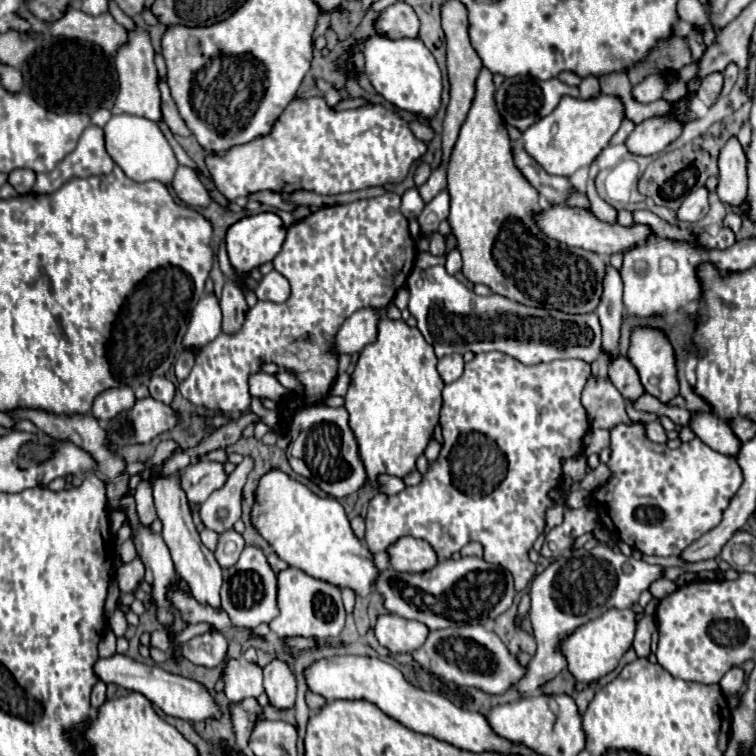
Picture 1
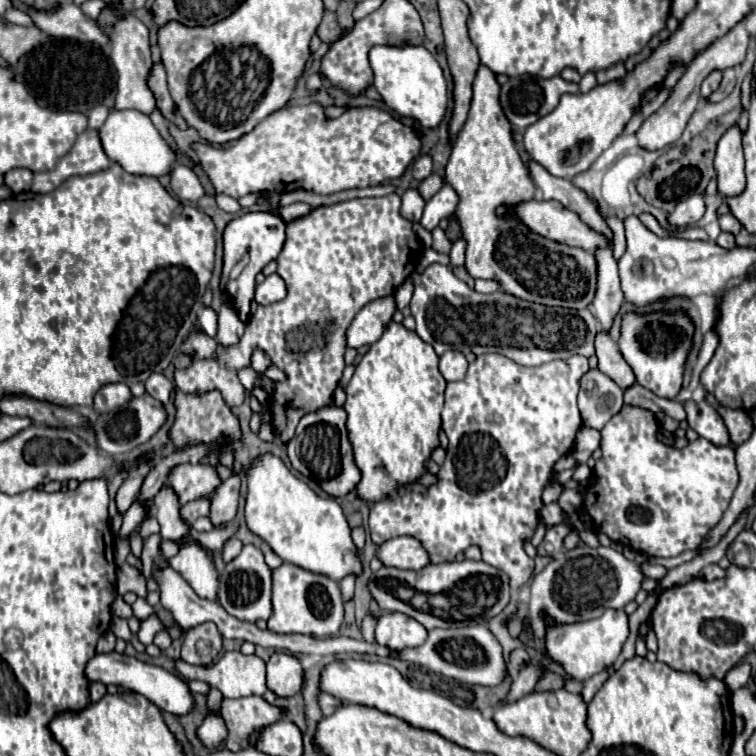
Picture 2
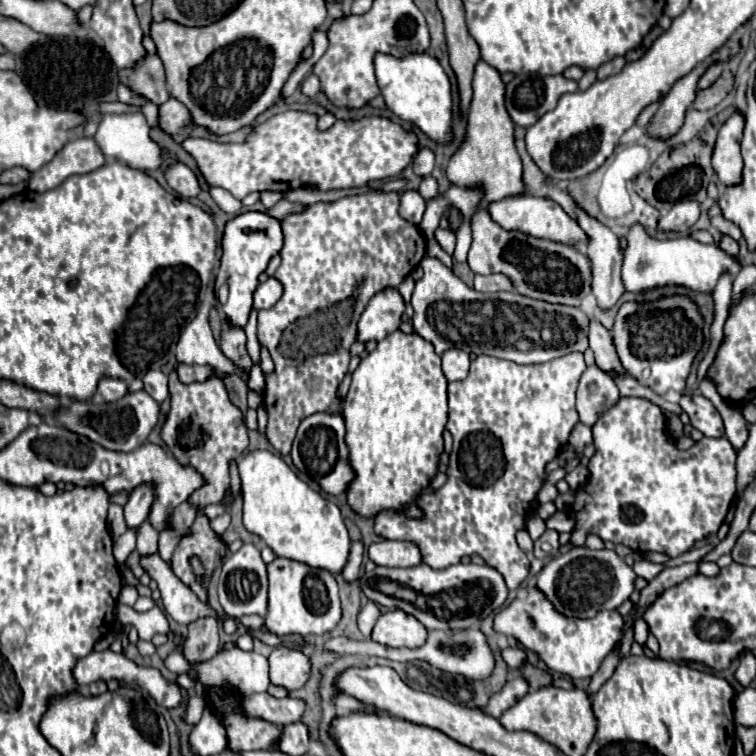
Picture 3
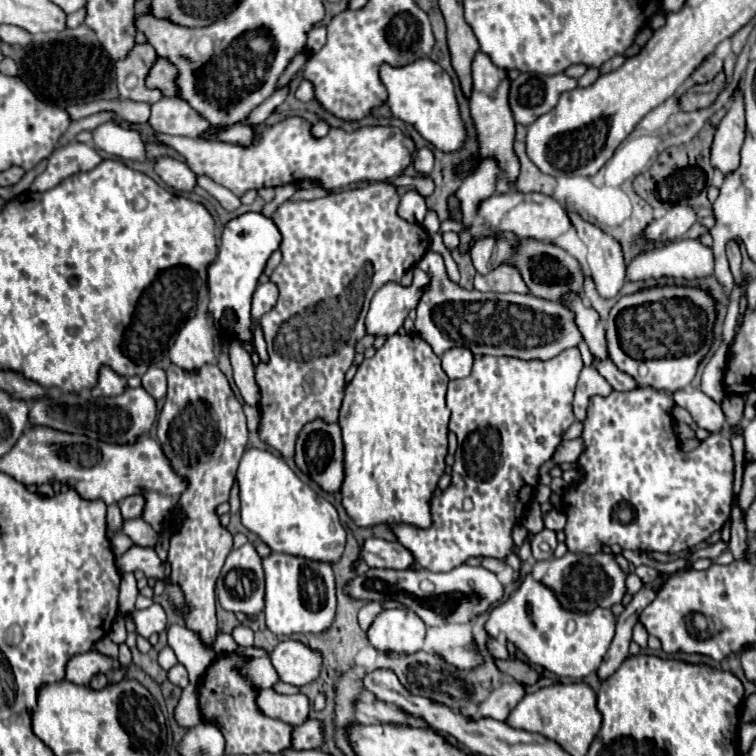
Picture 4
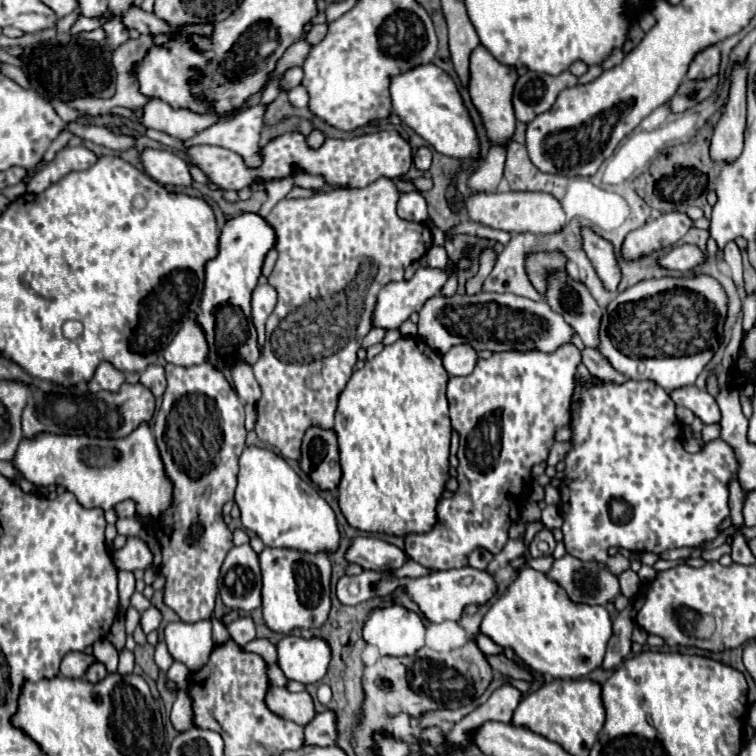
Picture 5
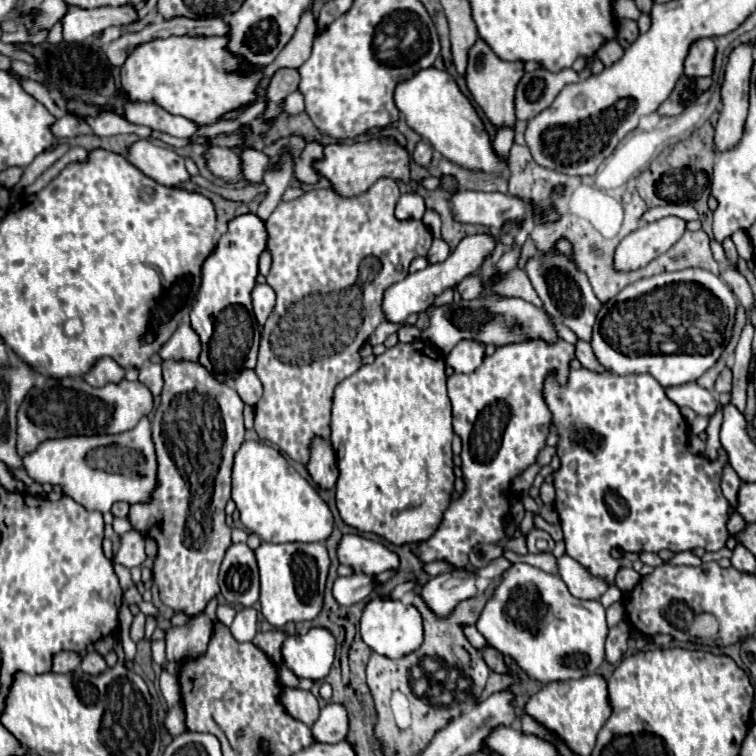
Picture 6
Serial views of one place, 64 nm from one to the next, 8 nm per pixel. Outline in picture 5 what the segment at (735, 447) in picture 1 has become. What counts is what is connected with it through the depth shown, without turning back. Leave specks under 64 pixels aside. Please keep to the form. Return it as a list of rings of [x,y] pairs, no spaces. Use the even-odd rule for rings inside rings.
[[[684,386],[678,388],[670,394],[674,404],[686,406],[688,410],[694,412],[702,420],[702,424],[716,424],[720,422],[720,408],[716,404],[716,398],[710,396],[706,390],[696,388],[696,386]]]

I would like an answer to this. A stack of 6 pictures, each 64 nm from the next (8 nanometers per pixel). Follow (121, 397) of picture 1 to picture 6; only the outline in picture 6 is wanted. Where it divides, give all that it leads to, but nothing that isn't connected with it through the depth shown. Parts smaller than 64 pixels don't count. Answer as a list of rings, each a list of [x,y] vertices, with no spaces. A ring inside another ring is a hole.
[[[100,358],[94,368],[84,376],[84,380],[94,388],[100,388],[108,382],[118,384],[120,380],[124,380],[124,368],[120,368],[112,358]]]

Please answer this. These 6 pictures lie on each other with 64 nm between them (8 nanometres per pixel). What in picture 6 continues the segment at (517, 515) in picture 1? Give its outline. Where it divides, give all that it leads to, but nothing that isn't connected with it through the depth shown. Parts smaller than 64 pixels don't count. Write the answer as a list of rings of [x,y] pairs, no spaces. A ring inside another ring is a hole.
[[[542,340],[508,344],[496,348],[474,372],[452,374],[448,378],[454,432],[462,440],[460,458],[466,490],[458,500],[448,504],[438,530],[428,540],[412,546],[420,562],[444,560],[456,568],[464,568],[476,544],[498,544],[506,538],[504,520],[510,518],[512,506],[508,488],[518,474],[536,462],[552,426],[552,412],[544,400],[544,380],[554,376],[558,384],[566,384],[570,362],[576,358],[574,350],[574,344],[564,340],[552,346]]]

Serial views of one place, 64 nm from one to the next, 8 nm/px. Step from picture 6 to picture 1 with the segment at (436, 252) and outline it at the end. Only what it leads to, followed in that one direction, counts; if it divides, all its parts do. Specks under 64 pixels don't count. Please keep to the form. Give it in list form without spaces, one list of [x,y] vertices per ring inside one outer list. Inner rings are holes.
[[[430,266],[426,270],[414,268],[408,276],[408,290],[408,310],[418,320],[418,330],[438,358],[498,350],[514,356],[522,364],[552,362],[556,358],[580,358],[592,364],[602,350],[602,328],[596,314],[576,316],[558,310],[530,308],[498,294],[476,296],[450,276],[444,266]]]

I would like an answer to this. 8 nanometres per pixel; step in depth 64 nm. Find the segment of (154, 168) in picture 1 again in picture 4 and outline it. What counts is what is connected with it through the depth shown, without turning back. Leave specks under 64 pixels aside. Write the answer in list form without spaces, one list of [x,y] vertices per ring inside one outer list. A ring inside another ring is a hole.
[[[110,118],[94,130],[94,144],[98,150],[122,160],[146,160],[146,142],[142,140],[140,130],[124,128],[118,118]]]

